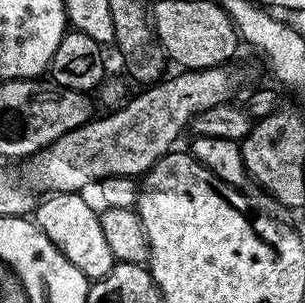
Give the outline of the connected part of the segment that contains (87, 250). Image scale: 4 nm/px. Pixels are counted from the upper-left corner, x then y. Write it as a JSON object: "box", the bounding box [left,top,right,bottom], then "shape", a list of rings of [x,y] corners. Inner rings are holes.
{"box":[31,191,114,281],"shape":[[[59,191],[49,193],[38,202],[37,210],[33,212],[31,218],[37,224],[42,233],[83,273],[90,281],[104,281],[107,273],[111,273],[114,265],[114,257],[111,248],[107,245],[106,238],[103,237],[103,227],[98,208],[93,208],[85,200],[84,194],[76,191]]]}

